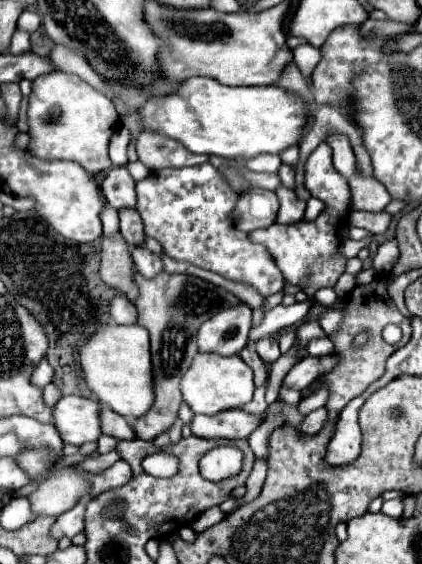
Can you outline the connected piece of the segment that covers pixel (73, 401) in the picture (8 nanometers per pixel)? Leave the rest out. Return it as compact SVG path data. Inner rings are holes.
M65 395L53 407L53 425L59 431L61 439L71 445L97 441L101 437L99 411L99 401L79 395Z

